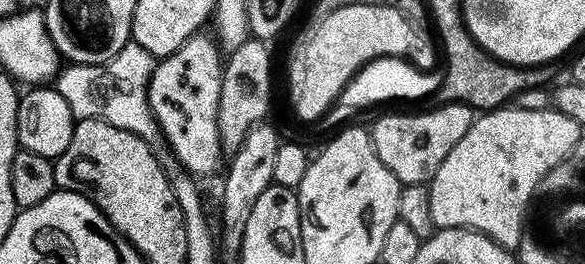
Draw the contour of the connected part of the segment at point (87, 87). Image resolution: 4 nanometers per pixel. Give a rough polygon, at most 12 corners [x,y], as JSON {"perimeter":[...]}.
{"perimeter":[[133,40],[104,65],[65,65],[54,88],[76,120],[140,136],[184,213],[214,234],[197,179],[147,100],[156,59]]}

